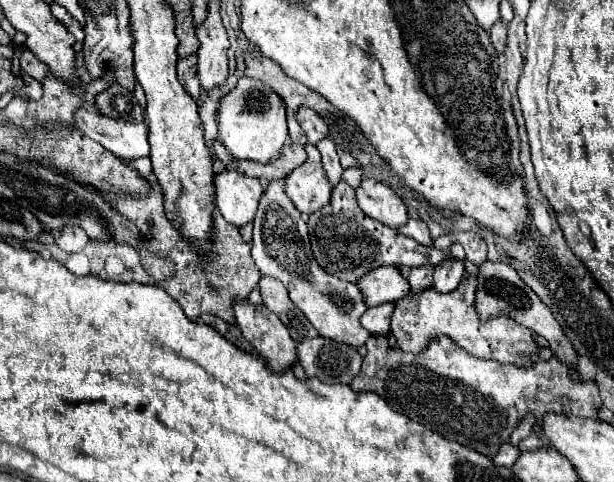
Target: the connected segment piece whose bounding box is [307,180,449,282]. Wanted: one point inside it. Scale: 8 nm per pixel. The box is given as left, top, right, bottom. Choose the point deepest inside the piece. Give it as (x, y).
(348, 244)

